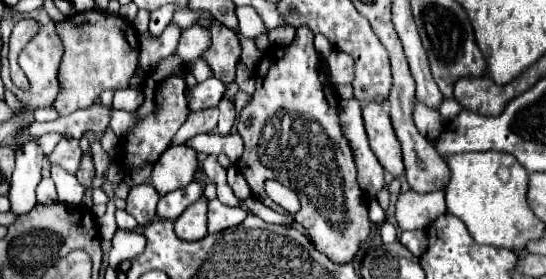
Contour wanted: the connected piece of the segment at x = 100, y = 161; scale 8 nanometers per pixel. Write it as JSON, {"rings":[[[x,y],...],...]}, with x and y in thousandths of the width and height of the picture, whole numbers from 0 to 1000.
{"rings":[[[168,473],[158,477],[156,487],[165,513],[165,534],[174,570],[176,631],[185,634],[198,616],[201,595],[198,552],[187,534],[183,509],[174,502],[174,484]]]}

